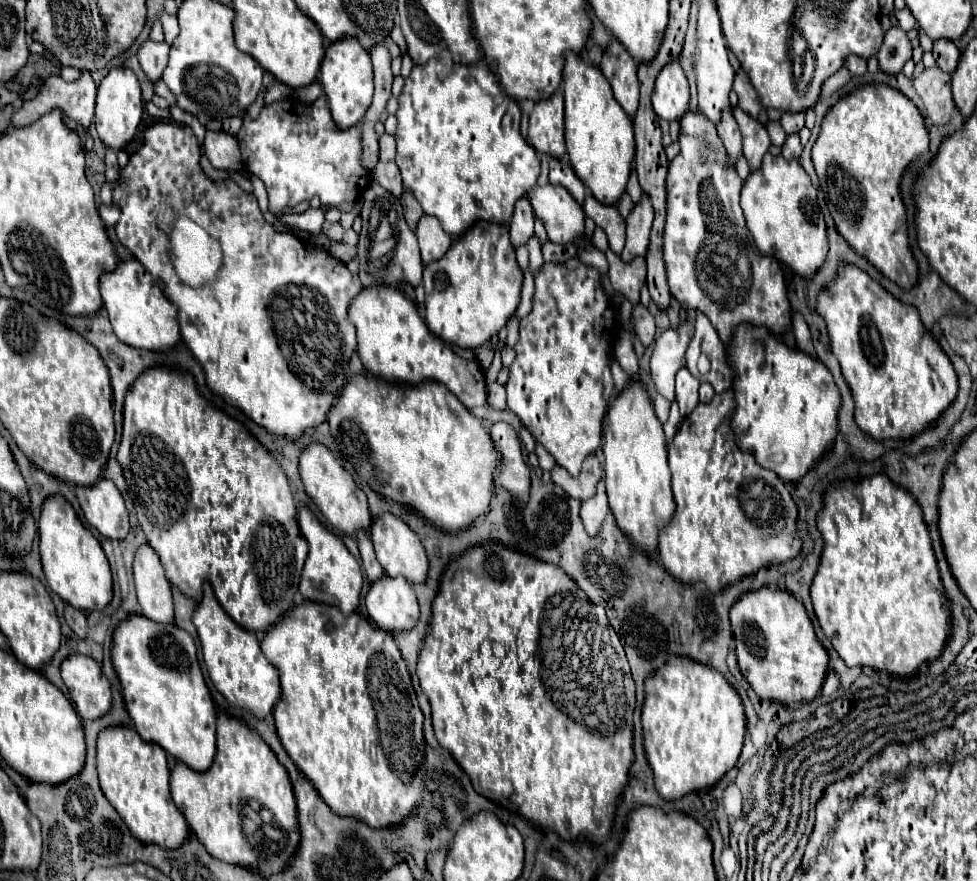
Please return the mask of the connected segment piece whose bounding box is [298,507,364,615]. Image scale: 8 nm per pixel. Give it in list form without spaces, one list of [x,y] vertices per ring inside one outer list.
[[[306,507],[300,509],[298,523],[300,523],[302,535],[308,541],[308,557],[306,557],[302,581],[300,581],[302,597],[306,601],[314,601],[314,603],[336,605],[336,607],[340,607],[340,611],[344,615],[358,611],[364,577],[362,577],[362,567],[354,559],[354,555],[346,549],[346,545],[342,543],[342,539],[338,535],[334,535],[324,525],[320,525],[320,521],[316,519],[316,515],[310,509],[306,509]]]

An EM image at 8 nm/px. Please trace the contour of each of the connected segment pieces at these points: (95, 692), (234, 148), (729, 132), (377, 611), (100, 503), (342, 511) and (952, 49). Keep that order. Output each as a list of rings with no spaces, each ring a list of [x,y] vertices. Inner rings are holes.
[[[74,653],[62,663],[60,671],[76,711],[84,721],[98,719],[112,709],[110,683],[94,659]]]
[[[206,131],[206,139],[204,139],[204,153],[210,159],[210,163],[216,169],[240,169],[242,161],[240,161],[240,149],[238,149],[238,141],[234,135],[228,135],[224,131]]]
[[[726,111],[726,117],[722,117],[722,121],[718,123],[718,137],[722,139],[726,153],[730,157],[730,163],[734,165],[736,159],[742,155],[742,137],[734,117],[728,111]]]
[[[382,577],[376,581],[366,595],[366,611],[372,621],[388,633],[410,631],[420,617],[412,585],[402,581],[402,577]]]
[[[100,479],[94,487],[74,487],[78,503],[82,507],[82,513],[86,517],[86,521],[98,529],[100,535],[104,535],[106,539],[124,539],[130,531],[130,523],[128,523],[128,511],[124,505],[124,499],[120,495],[120,491],[116,489],[116,485],[110,479]]]
[[[314,443],[302,453],[302,457],[300,457],[300,475],[302,475],[302,483],[306,487],[306,493],[316,503],[316,507],[326,517],[326,521],[340,535],[356,537],[358,531],[370,533],[372,513],[368,509],[366,493],[354,483],[352,475],[332,457],[332,453],[324,445]]]
[[[938,39],[934,41],[934,59],[936,59],[936,65],[946,71],[946,73],[952,73],[958,65],[958,59],[960,59],[960,51],[956,49],[956,45],[948,39]]]

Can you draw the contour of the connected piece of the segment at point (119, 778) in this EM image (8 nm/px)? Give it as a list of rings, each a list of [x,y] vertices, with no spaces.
[[[128,727],[104,729],[98,737],[98,775],[106,799],[138,841],[154,843],[162,849],[176,849],[190,837],[188,823],[170,797],[168,757],[158,745],[144,743]]]

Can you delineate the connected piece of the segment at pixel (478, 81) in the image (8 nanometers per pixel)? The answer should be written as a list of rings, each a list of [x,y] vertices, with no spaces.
[[[452,61],[416,65],[398,95],[396,119],[396,165],[402,175],[402,185],[414,193],[426,215],[438,217],[442,229],[452,237],[462,235],[480,219],[508,223],[514,213],[514,203],[538,181],[540,161],[530,161],[534,151],[520,135],[520,109],[506,97],[488,67],[462,67]]]

